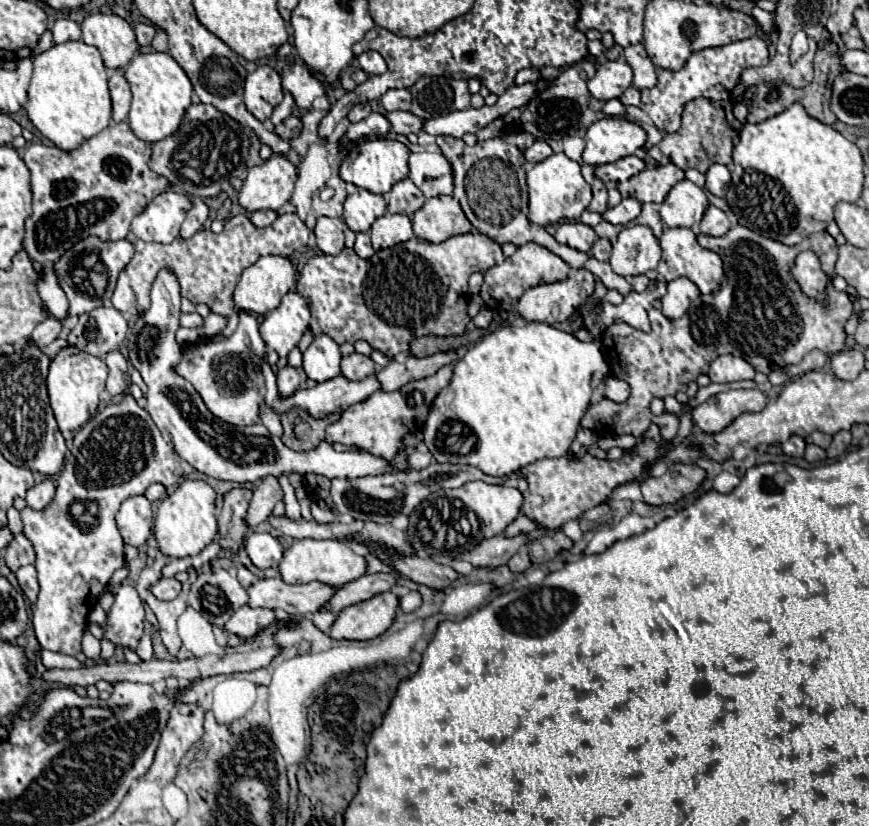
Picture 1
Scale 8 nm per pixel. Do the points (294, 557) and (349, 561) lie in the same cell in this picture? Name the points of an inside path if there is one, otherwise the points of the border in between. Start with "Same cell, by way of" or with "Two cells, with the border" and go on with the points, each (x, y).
Same cell, by way of (305, 558)

